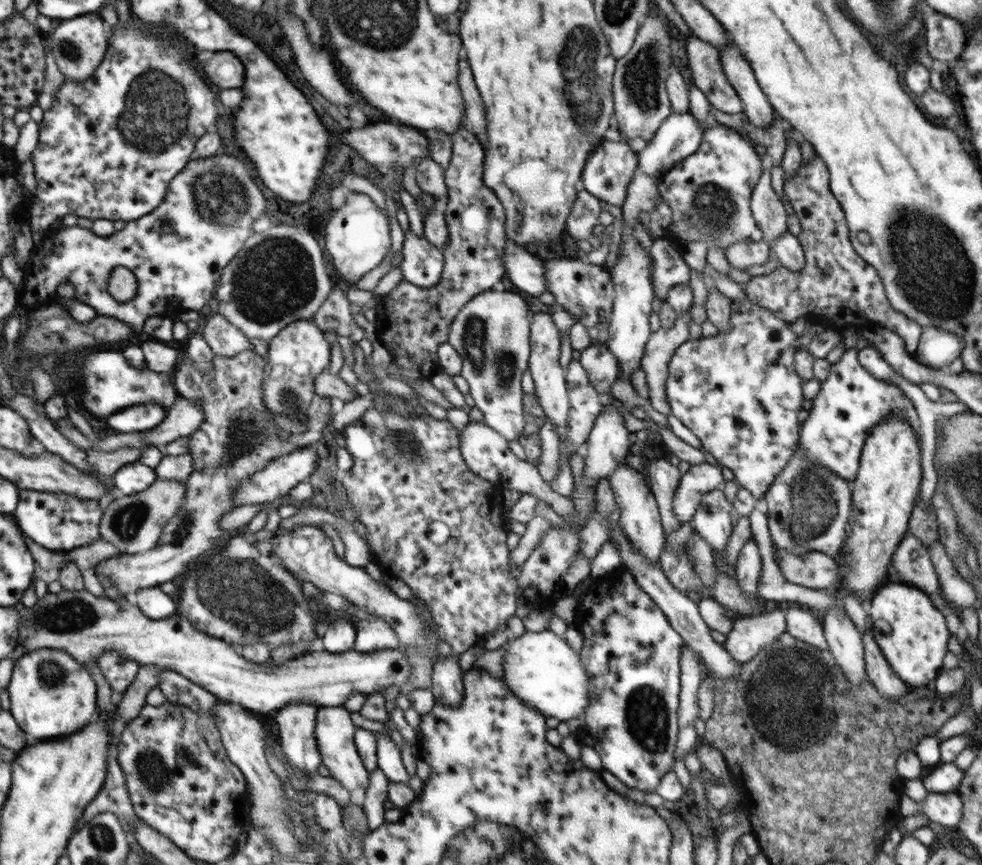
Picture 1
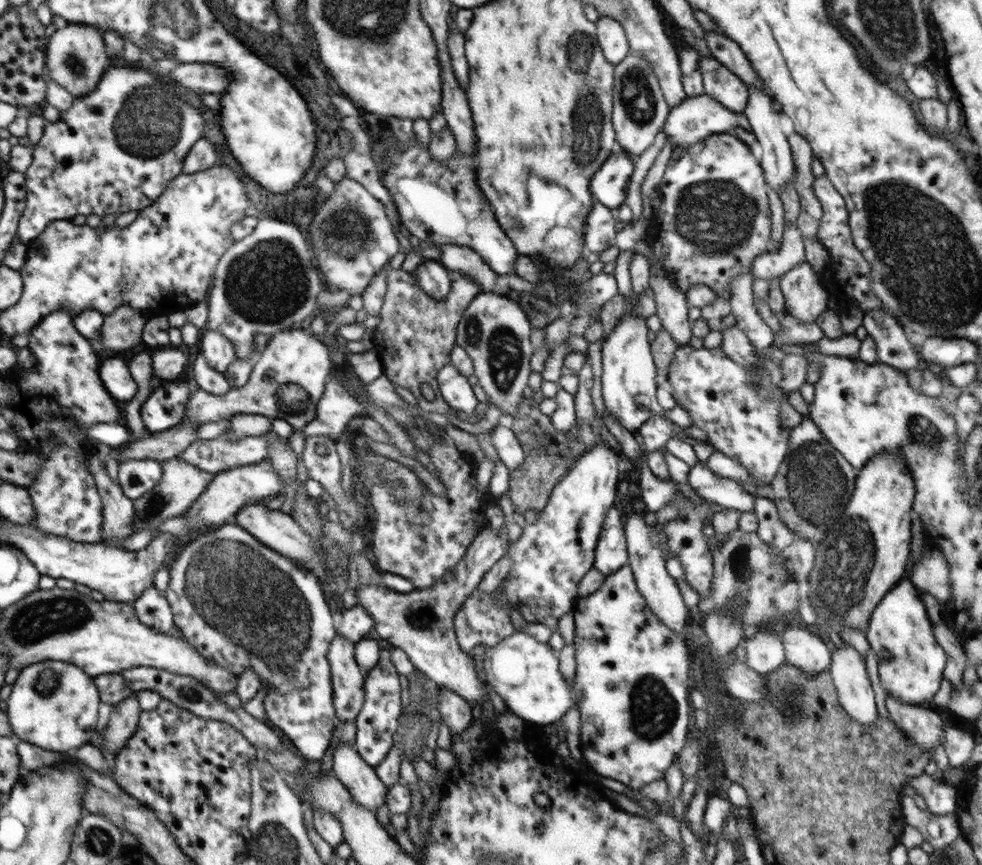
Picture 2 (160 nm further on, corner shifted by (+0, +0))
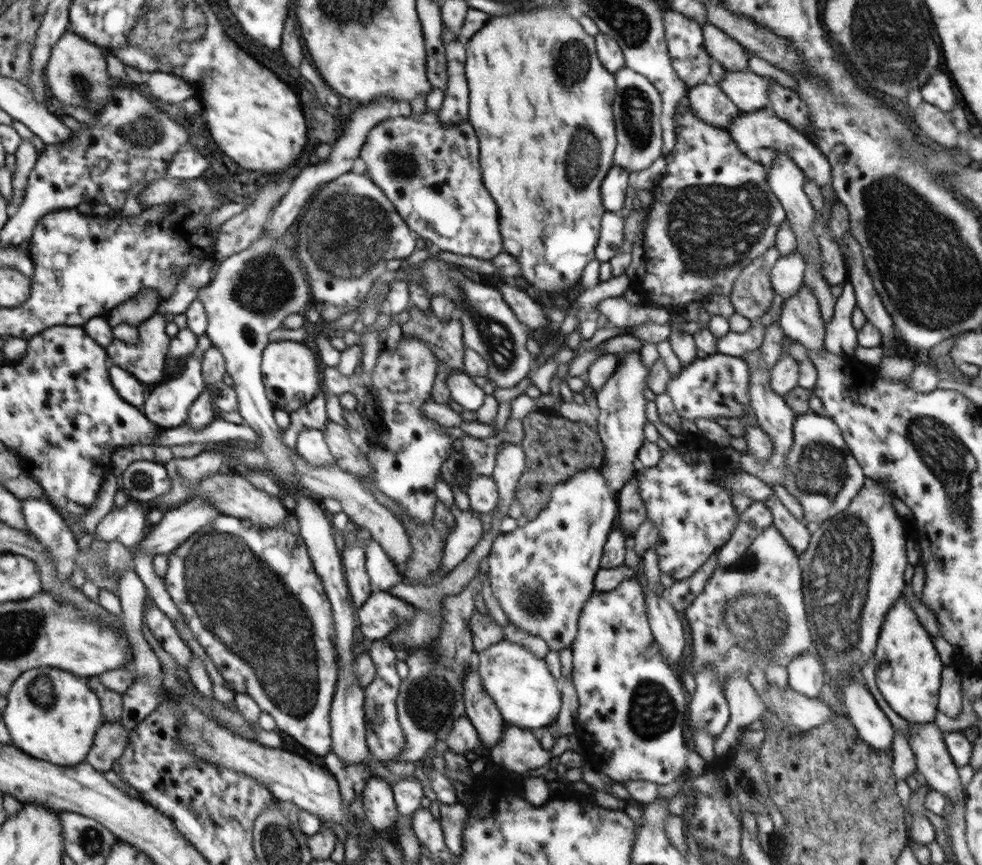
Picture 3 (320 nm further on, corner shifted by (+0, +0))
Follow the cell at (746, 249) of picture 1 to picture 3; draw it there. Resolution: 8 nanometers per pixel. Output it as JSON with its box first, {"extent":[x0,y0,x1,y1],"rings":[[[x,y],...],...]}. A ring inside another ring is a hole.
{"extent":[770,252,806,300],"rings":[[[799,252],[780,256],[770,270],[773,289],[783,300],[795,296],[804,283],[805,270],[806,262]]]}

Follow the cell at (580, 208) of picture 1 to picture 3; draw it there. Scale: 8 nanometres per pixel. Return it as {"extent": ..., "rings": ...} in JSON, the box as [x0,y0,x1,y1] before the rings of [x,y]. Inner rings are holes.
{"extent":[595,211,625,262],"rings":[[[606,211],[601,220],[599,241],[595,248],[595,258],[599,262],[608,262],[620,248],[625,237],[625,219],[612,211]]]}

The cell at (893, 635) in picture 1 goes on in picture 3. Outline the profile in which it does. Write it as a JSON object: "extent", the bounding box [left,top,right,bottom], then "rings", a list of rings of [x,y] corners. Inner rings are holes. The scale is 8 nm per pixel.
{"extent":[873,595,946,722],"rings":[[[904,595],[892,605],[888,610],[888,615],[884,619],[878,642],[873,656],[876,665],[876,684],[890,708],[908,722],[935,722],[937,706],[939,703],[939,690],[941,687],[941,674],[946,665],[942,663],[936,648],[933,637],[922,627],[913,609],[904,600]]]}

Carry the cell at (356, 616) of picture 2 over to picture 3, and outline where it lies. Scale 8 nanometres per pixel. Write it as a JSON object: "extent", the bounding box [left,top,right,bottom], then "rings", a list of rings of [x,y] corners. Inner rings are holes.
{"extent":[358,590,417,641],"rings":[[[373,590],[358,610],[362,634],[374,641],[386,639],[389,632],[396,630],[401,622],[414,617],[417,609],[408,603],[386,591]]]}

